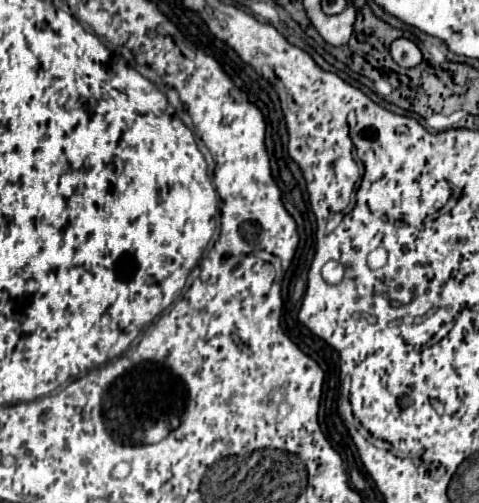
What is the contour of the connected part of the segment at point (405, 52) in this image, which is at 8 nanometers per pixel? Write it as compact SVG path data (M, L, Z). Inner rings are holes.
M399 38L399 40L395 40L395 42L391 44L391 56L393 56L393 60L395 60L399 66L403 66L403 68L419 66L419 64L423 62L421 50L419 50L413 42L409 42L409 40L405 40L405 38Z

